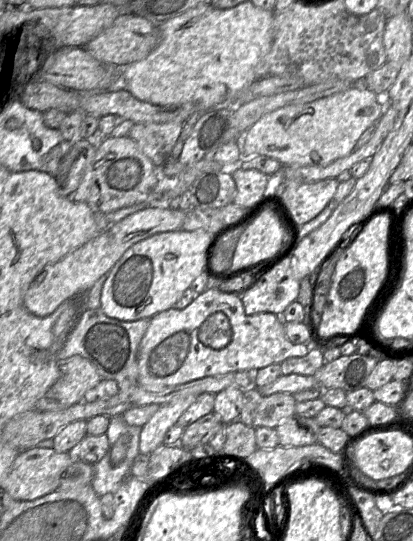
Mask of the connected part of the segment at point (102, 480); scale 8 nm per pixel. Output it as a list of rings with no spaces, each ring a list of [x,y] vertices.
[[[122,416],[110,417],[105,433],[110,448],[101,460],[93,464],[91,485],[99,496],[115,493],[120,486],[117,481],[130,477],[133,462],[140,453],[141,430],[142,427],[128,426]]]

